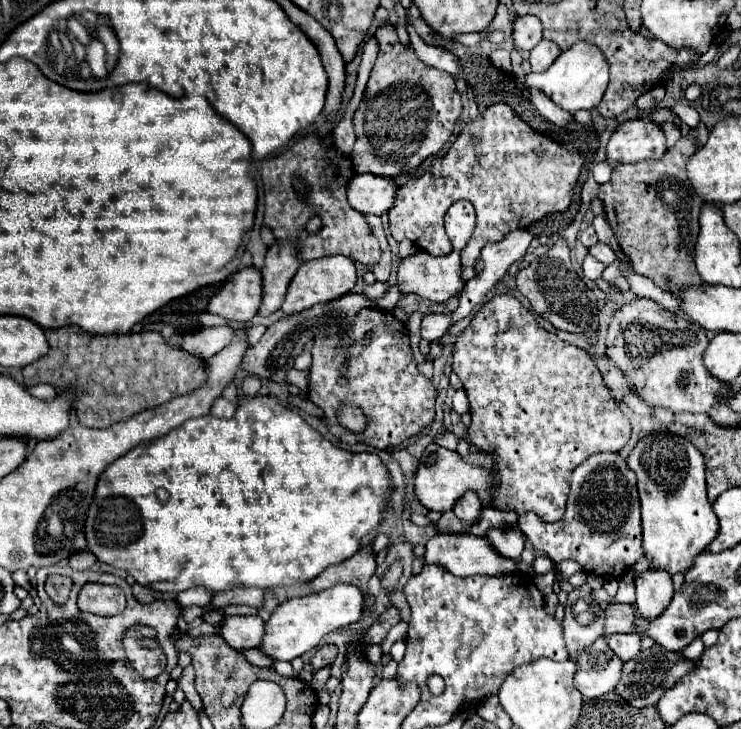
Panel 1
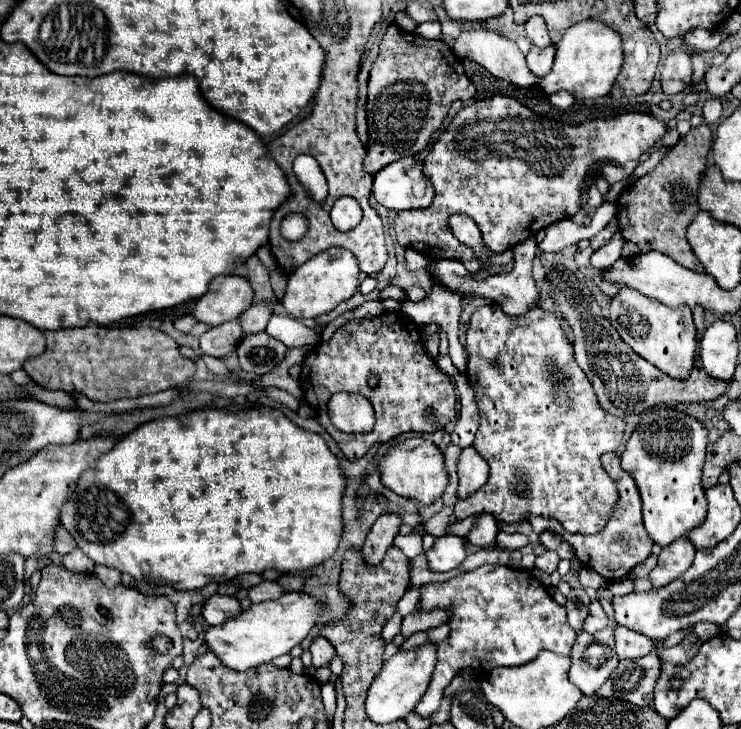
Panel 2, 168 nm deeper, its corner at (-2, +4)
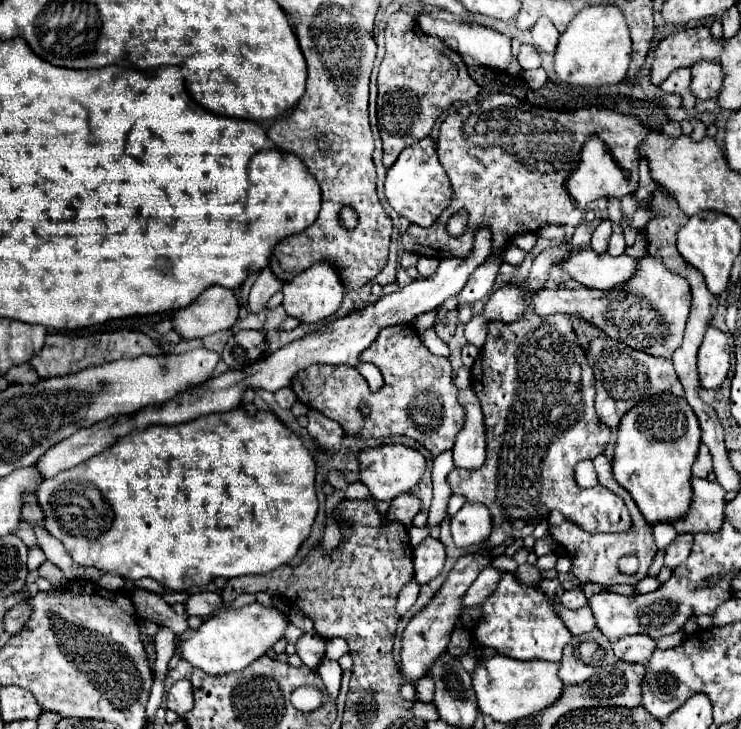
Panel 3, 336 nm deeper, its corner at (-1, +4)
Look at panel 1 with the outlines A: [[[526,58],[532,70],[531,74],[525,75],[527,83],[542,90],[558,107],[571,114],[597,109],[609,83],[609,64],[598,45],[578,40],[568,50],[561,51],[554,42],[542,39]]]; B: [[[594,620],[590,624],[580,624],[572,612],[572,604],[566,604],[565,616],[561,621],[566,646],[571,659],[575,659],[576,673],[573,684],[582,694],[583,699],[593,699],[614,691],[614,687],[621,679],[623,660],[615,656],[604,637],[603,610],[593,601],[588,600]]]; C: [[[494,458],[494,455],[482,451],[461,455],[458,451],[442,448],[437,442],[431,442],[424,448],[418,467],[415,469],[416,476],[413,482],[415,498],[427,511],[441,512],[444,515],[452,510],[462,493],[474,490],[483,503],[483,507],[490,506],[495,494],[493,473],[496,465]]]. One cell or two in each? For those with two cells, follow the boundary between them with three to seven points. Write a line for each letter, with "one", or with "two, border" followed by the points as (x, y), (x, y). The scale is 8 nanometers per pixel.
A: two, border (561, 51), (546, 69), (540, 72), (532, 72)
B: two, border (603, 637), (599, 636), (594, 639), (576, 659)
C: one

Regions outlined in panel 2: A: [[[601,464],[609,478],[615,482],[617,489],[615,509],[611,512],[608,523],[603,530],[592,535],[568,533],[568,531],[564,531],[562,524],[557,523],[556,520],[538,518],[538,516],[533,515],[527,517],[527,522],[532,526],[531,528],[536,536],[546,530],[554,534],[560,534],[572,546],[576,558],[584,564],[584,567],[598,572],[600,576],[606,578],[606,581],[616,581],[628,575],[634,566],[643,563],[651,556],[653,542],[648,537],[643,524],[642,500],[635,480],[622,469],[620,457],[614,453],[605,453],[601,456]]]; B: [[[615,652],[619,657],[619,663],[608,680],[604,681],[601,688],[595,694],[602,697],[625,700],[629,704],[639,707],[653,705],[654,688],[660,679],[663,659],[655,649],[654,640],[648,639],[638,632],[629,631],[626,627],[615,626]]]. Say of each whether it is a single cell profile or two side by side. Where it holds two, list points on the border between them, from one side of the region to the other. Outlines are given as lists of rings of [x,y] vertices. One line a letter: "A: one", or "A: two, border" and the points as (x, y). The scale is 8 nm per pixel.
A: one
B: two, border (655, 649), (639, 658), (619, 659)

